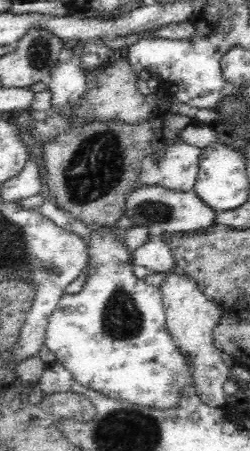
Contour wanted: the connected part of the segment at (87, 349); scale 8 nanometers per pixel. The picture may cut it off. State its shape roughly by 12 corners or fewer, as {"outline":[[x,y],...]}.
{"outline":[[90,235],[83,289],[44,347],[83,386],[177,407],[192,385],[160,288],[119,237]]}

